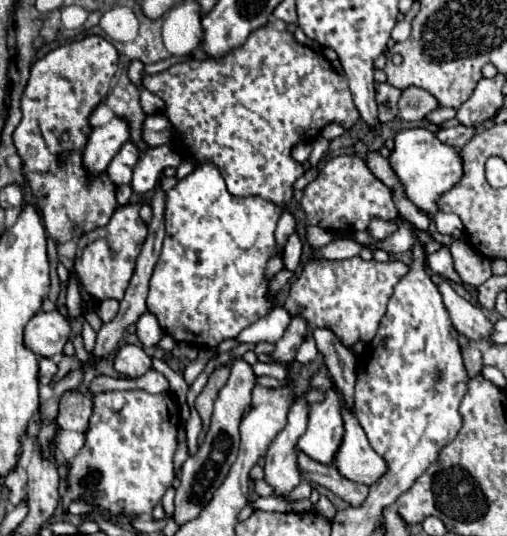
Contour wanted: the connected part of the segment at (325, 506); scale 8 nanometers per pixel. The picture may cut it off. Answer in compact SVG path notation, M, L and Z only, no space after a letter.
M320 496L318 504L314 504L314 506L312 506L312 510L314 510L314 512L318 512L318 514L322 514L322 516L324 516L324 518L328 518L328 520L332 520L332 518L334 518L334 514L336 514L334 504L332 504L326 496Z

